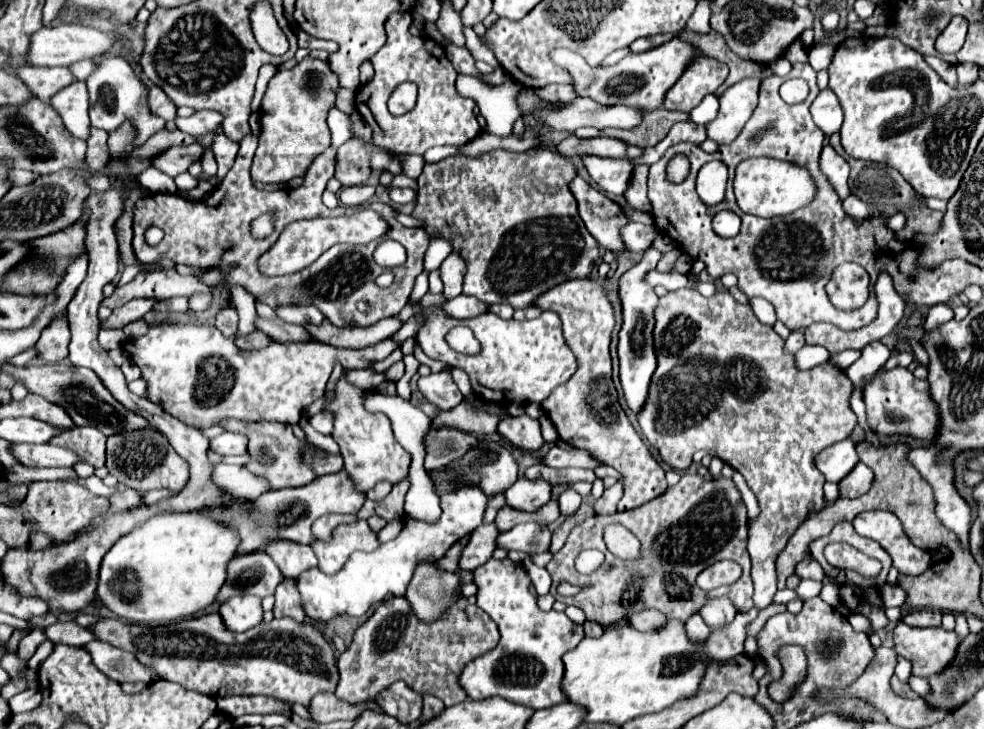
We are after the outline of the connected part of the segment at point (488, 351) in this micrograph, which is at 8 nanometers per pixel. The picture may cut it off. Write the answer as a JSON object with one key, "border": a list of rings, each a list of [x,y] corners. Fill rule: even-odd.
{"border":[[[430,306],[424,308],[424,312],[428,314],[428,322],[422,326],[422,330],[416,336],[422,352],[454,368],[462,368],[472,382],[474,394],[482,400],[500,402],[500,404],[504,402],[540,404],[544,398],[550,396],[554,388],[566,384],[576,372],[576,356],[564,342],[562,324],[554,312],[542,312],[538,318],[528,322],[502,320],[492,312],[480,314],[470,320],[456,320],[456,318],[446,318],[442,314],[442,306]],[[458,324],[472,328],[474,338],[480,342],[478,354],[474,356],[460,354],[448,346],[446,334]]]}

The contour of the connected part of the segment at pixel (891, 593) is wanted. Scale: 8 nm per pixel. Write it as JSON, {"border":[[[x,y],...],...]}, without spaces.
{"border":[[[884,584],[880,594],[886,606],[904,606],[906,602],[906,592],[898,584]]]}

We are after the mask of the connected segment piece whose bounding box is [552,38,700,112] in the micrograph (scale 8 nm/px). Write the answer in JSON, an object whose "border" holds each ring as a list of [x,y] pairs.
{"border":[[[674,38],[654,50],[648,50],[644,54],[628,54],[624,60],[620,60],[614,66],[608,68],[592,68],[584,62],[584,58],[572,50],[558,48],[552,52],[552,60],[568,70],[574,78],[574,88],[580,96],[594,98],[600,104],[626,104],[626,106],[638,106],[644,112],[652,112],[662,106],[662,100],[672,84],[676,84],[678,76],[684,74],[684,68],[700,56],[700,50],[692,46],[686,40]]]}

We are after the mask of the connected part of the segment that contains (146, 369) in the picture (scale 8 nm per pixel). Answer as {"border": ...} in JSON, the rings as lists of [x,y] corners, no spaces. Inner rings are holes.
{"border":[[[160,322],[152,324],[142,338],[124,342],[122,348],[142,370],[142,378],[148,384],[150,398],[154,396],[156,404],[160,404],[168,414],[176,416],[184,424],[214,426],[222,418],[240,418],[248,422],[266,420],[294,426],[302,418],[304,408],[324,396],[334,362],[348,362],[348,368],[370,368],[372,362],[384,360],[396,348],[400,348],[400,344],[394,338],[388,338],[364,350],[346,350],[328,346],[318,340],[308,340],[292,344],[270,342],[262,350],[246,352],[234,344],[234,338],[226,338],[214,324]],[[222,358],[226,364],[216,364]],[[200,364],[204,368],[200,384],[212,386],[214,392],[228,394],[224,394],[222,398],[206,398],[210,402],[200,400],[196,392]]]}

